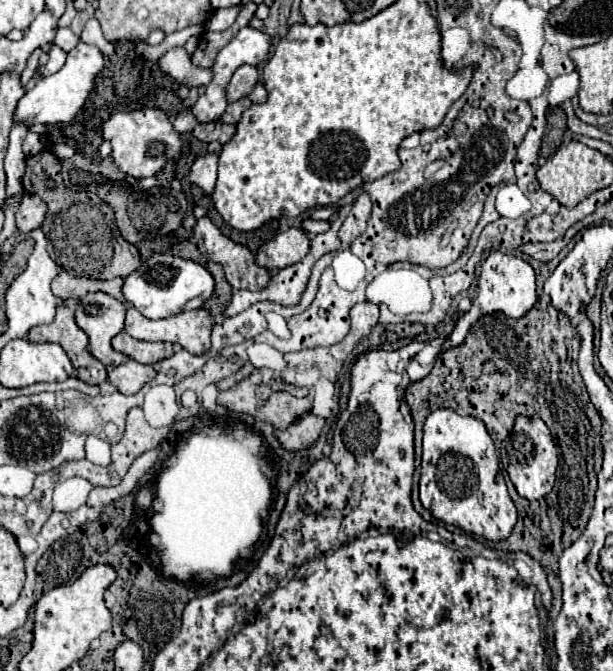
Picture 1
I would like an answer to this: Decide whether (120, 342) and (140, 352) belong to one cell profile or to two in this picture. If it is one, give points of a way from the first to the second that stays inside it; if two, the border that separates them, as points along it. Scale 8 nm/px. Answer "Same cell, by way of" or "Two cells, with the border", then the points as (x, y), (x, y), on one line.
Same cell, by way of (130, 347)

